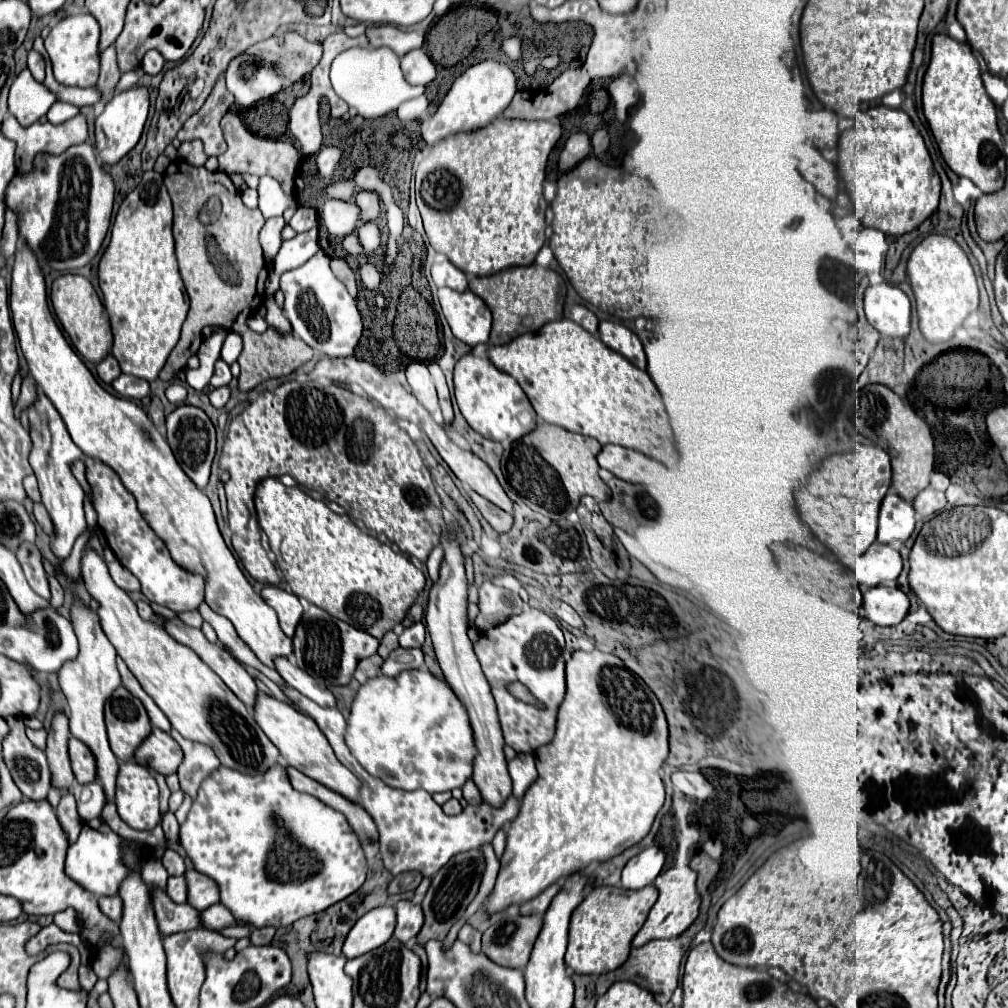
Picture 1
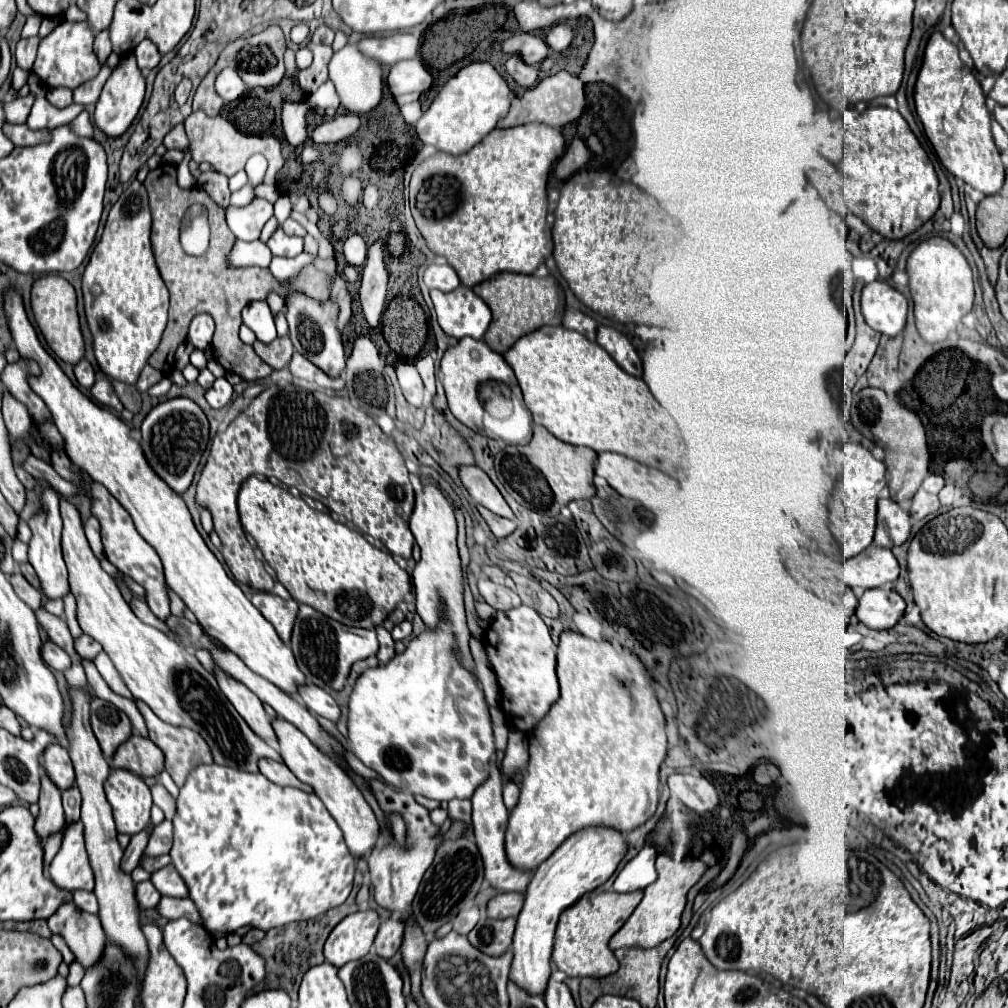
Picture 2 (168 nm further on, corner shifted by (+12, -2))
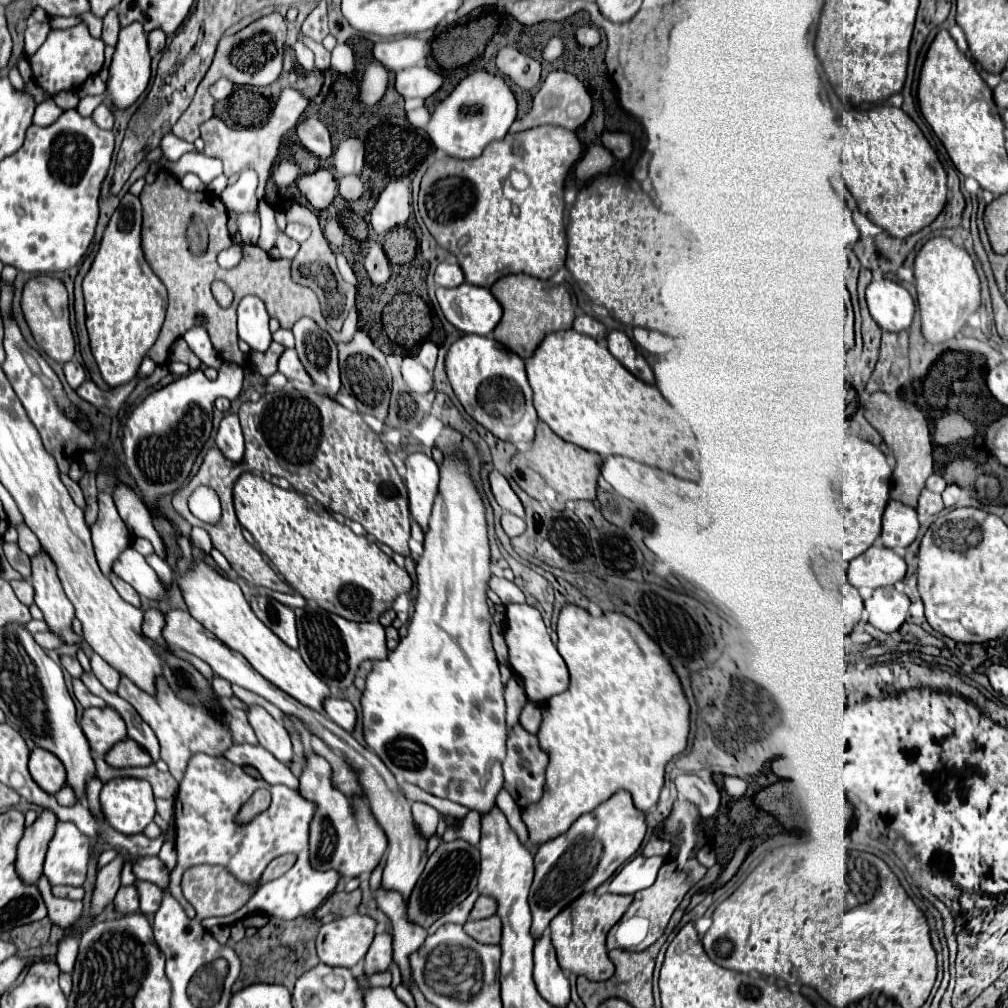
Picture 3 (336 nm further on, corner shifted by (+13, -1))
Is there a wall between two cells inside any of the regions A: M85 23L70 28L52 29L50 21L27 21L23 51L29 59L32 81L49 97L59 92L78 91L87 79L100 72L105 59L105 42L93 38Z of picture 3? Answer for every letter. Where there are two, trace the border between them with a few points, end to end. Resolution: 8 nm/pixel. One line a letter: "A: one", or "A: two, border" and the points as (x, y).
A: two, border (52, 29), (41, 44), (28, 58)

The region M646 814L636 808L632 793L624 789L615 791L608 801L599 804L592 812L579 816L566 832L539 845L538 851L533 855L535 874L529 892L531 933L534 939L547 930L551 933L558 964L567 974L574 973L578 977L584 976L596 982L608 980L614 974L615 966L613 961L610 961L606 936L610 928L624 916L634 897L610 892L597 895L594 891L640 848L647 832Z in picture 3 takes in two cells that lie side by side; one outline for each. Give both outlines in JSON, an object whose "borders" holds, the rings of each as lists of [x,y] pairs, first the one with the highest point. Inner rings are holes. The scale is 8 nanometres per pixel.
{"borders":[[[[621,789],[592,812],[579,816],[566,832],[539,845],[533,855],[535,874],[529,892],[531,933],[534,939],[549,929],[551,920],[565,906],[581,894],[593,893],[631,859],[647,832],[646,814],[636,808],[633,794]]],[[[586,892],[578,896],[568,906],[555,916],[550,922],[548,931],[554,945],[557,961],[567,974],[584,976],[588,980],[601,982],[613,976],[615,966],[610,961],[609,951],[606,946],[606,936],[616,922],[633,902],[633,895],[612,894],[606,892],[597,895],[595,892]]]]}

